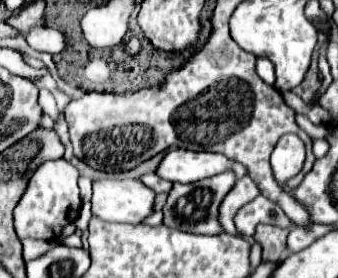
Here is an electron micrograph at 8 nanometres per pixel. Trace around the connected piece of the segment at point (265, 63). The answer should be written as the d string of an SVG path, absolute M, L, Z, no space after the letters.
M257 58L256 60L256 72L266 84L274 84L274 66L268 58Z

